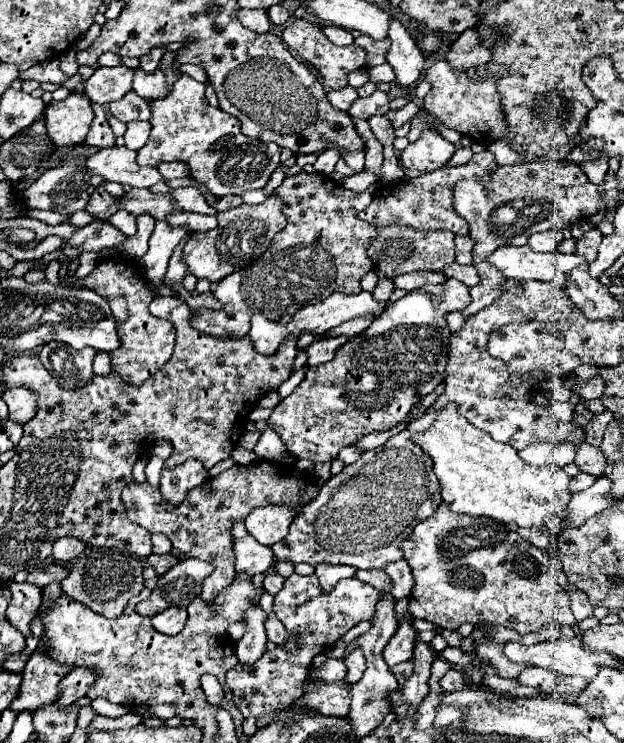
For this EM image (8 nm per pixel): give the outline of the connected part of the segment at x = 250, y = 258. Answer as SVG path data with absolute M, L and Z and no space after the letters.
M270 194L264 204L242 204L238 208L218 212L216 218L218 226L214 230L192 234L192 238L184 246L184 262L188 266L188 272L196 278L206 278L212 284L218 284L228 274L250 266L268 248L274 234L286 226L280 200L274 194Z

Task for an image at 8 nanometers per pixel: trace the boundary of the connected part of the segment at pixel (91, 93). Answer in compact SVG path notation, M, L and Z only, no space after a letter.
M128 66L98 68L84 84L84 94L90 102L110 104L132 90L132 70Z

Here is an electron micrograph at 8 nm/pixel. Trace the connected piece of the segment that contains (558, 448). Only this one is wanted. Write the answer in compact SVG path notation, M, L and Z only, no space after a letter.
M536 442L528 444L524 450L518 450L518 456L528 462L530 466L566 466L574 460L576 444L562 442L562 444L548 444Z

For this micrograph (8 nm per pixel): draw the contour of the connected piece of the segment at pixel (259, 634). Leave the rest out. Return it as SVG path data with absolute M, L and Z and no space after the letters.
M254 604L252 608L248 608L244 612L242 622L246 624L246 632L236 642L236 656L238 656L240 664L254 664L266 650L264 620L266 620L266 614L258 604Z

